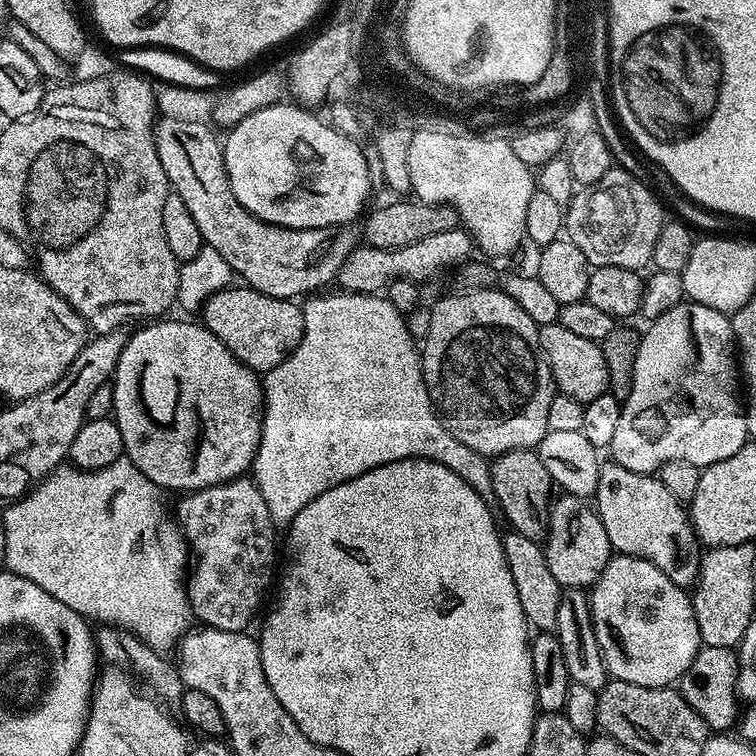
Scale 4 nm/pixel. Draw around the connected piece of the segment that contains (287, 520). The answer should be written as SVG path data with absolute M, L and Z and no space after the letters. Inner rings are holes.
M337 293L316 294L303 303L302 342L283 362L265 373L262 378L260 442L252 467L252 478L259 486L259 490L262 491L266 506L269 507L271 518L275 521L277 527L282 528L291 525L292 520L301 512L302 507L312 502L319 494L325 493L326 490L349 481L350 478L360 477L363 473L376 469L380 465L386 465L396 460L437 460L442 466L454 470L454 474L458 474L458 478L462 478L462 482L469 484L483 500L495 501L496 495L494 494L492 466L489 457L478 454L478 450L470 450L470 446L462 446L462 442L458 442L458 438L454 438L448 433L446 426L436 415L436 407L433 405L429 391L426 390L423 359L417 341L415 344L405 322L407 320L405 315L393 306L387 297L378 294Z

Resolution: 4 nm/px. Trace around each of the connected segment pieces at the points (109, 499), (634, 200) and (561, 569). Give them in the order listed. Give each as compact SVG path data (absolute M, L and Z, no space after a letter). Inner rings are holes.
M127 458L93 472L83 472L75 466L55 468L31 492L5 507L8 508L4 512L7 571L30 578L34 586L42 586L46 594L54 594L58 602L66 602L70 610L89 622L125 628L161 654L175 649L194 624L186 595L190 549L184 533L157 506L156 495L156 485Z
M613 166L598 178L598 182L581 187L573 195L564 213L566 236L578 246L578 250L582 250L582 254L586 254L589 265L644 270L652 263L658 230L662 230L666 222L663 207L661 197L643 179Z
M560 494L551 501L548 510L548 534L542 547L550 574L558 578L561 589L591 589L614 555L606 526L595 507L581 497Z

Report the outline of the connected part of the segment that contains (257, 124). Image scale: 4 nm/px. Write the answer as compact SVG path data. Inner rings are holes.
M281 102L266 106L262 110L254 110L246 118L242 118L242 122L238 122L230 129L227 135L225 135L228 137L223 137L224 165L226 166L226 174L230 178L230 190L234 190L234 198L237 202L251 216L255 216L257 220L262 221L264 224L273 224L279 228L334 228L351 225L353 223L351 220L363 210L364 203L368 200L368 191L372 188L374 176L368 170L369 157L367 155L364 156L363 150L348 137L351 135L347 131L335 128L328 122L323 124L318 117L311 116L308 113L311 111L305 110L295 103L292 104Z

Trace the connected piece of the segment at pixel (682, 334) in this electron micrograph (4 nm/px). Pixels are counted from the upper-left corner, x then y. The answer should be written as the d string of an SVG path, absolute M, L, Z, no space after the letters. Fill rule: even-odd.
M681 302L678 306L666 310L666 314L651 321L647 327L648 333L640 336L640 349L634 362L634 386L630 390L630 398L622 401L614 442L610 445L611 459L617 464L626 466L626 470L656 474L666 462L690 462L694 467L703 470L714 462L722 462L722 458L731 458L734 454L738 454L738 450L742 450L742 446L749 443L750 437L748 435L748 416L742 407L742 396L741 393L740 396L736 393L736 384L738 388L738 349L736 335L732 332L731 319L725 313L714 310L710 306Z

